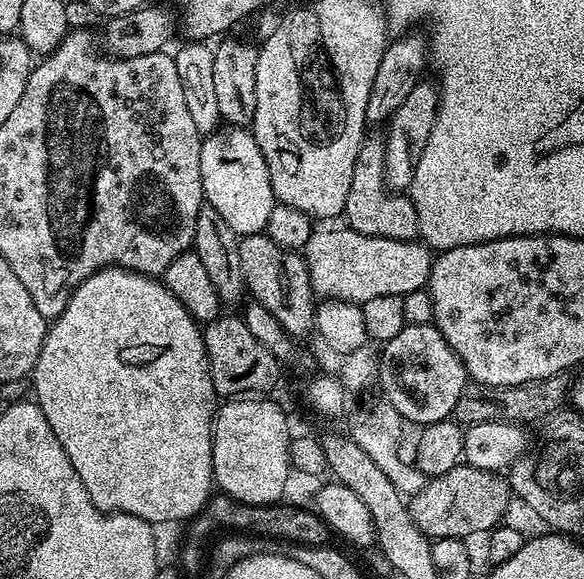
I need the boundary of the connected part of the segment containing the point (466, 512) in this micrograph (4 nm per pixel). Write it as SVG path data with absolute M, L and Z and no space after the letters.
M462 463L445 474L432 476L421 491L410 496L408 507L414 523L431 541L466 540L467 535L493 531L502 522L512 495L510 482L502 474Z

